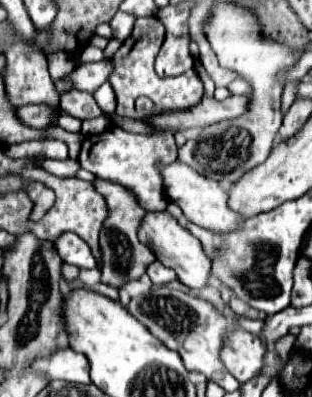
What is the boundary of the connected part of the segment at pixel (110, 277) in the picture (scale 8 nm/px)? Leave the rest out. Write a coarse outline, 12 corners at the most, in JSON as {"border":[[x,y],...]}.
{"border":[[98,178],[110,216],[100,232],[102,282],[120,288],[156,260],[138,240],[146,210]]}

